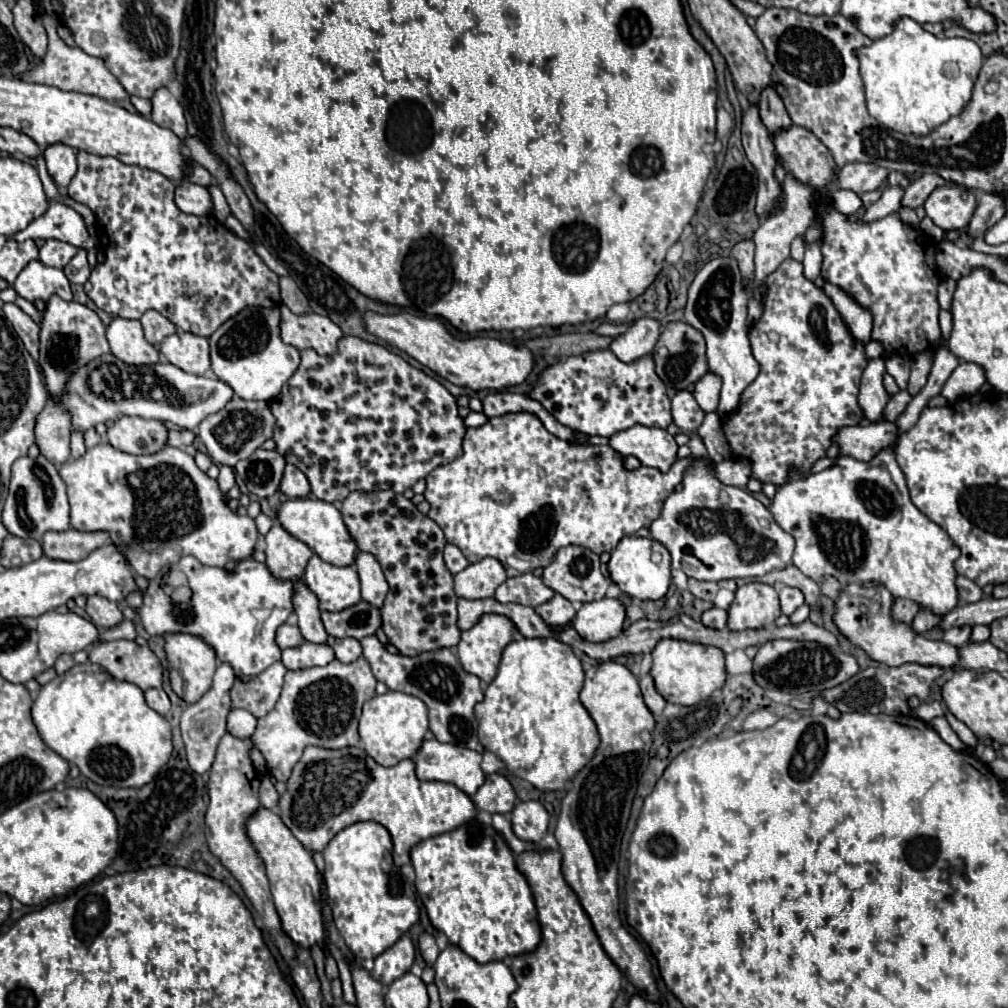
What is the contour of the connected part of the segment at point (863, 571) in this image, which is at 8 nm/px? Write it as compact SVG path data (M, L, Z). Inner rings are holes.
M882 450L870 462L858 462L850 456L840 456L834 466L810 474L808 478L792 478L788 484L776 490L770 512L776 524L796 540L792 564L808 578L822 582L826 576L834 576L842 586L846 584L882 584L894 598L914 600L920 608L930 610L936 616L946 616L960 604L956 588L954 562L960 556L950 536L924 516L910 500L906 478L894 458L894 450Z

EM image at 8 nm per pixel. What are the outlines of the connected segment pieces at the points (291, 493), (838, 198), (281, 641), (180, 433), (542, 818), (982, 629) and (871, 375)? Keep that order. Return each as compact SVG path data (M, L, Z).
M286 464L280 492L286 494L288 498L306 498L310 494L310 484L308 478L292 464Z
M832 190L830 196L834 202L834 208L840 208L840 212L846 212L846 216L856 214L862 208L858 194L854 194L850 190Z
M282 624L280 628L278 628L278 632L276 632L276 644L284 650L284 648L294 648L294 646L298 646L298 644L302 644L304 642L304 638L302 638L302 634L300 634L300 628L298 626L294 626L294 624Z
M168 430L166 444L176 446L176 448L184 448L184 446L192 444L192 440L194 440L194 432L190 432L190 430Z
M530 800L530 802L516 804L514 810L510 812L510 822L512 822L514 834L520 840L538 844L548 836L550 816L540 802Z
M976 624L976 626L972 626L972 634L970 634L968 642L986 642L988 638L990 638L990 626Z
M874 358L868 362L864 374L862 374L862 382L860 382L860 394L858 394L858 404L864 412L864 416L874 422L882 416L882 410L888 402L888 394L882 386L882 376L884 376L884 364L882 358Z

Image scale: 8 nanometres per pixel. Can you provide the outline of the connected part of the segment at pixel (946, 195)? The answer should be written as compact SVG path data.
M946 184L928 196L924 210L926 216L942 230L962 230L968 226L976 210L976 196L968 188Z

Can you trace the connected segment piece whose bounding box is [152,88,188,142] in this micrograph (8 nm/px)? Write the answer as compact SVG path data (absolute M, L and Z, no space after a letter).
M158 90L152 98L152 120L158 126L164 126L168 130L172 130L182 142L186 140L186 118L184 118L184 110L178 104L178 100L166 90Z

